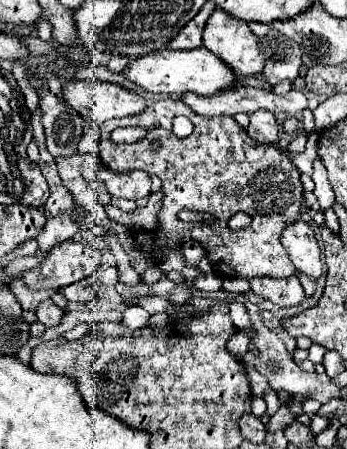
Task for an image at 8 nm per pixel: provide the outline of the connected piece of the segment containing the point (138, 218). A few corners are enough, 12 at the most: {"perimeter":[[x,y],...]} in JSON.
{"perimeter":[[161,190],[153,192],[147,206],[123,212],[105,206],[107,216],[129,228],[155,230],[159,226]]}

